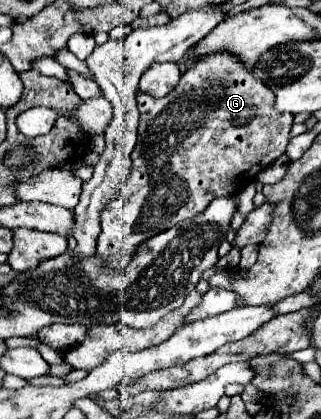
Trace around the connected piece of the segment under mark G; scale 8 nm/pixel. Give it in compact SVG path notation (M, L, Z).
M210 54L200 58L164 98L152 98L138 90L136 100L140 126L138 142L132 152L130 180L126 186L118 188L116 198L110 200L102 212L102 232L96 246L96 254L106 266L116 270L128 266L128 260L132 260L140 242L172 228L176 222L194 218L204 212L204 206L214 198L232 196L254 182L260 170L284 154L292 128L292 114L278 114L274 110L274 94L232 54Z

